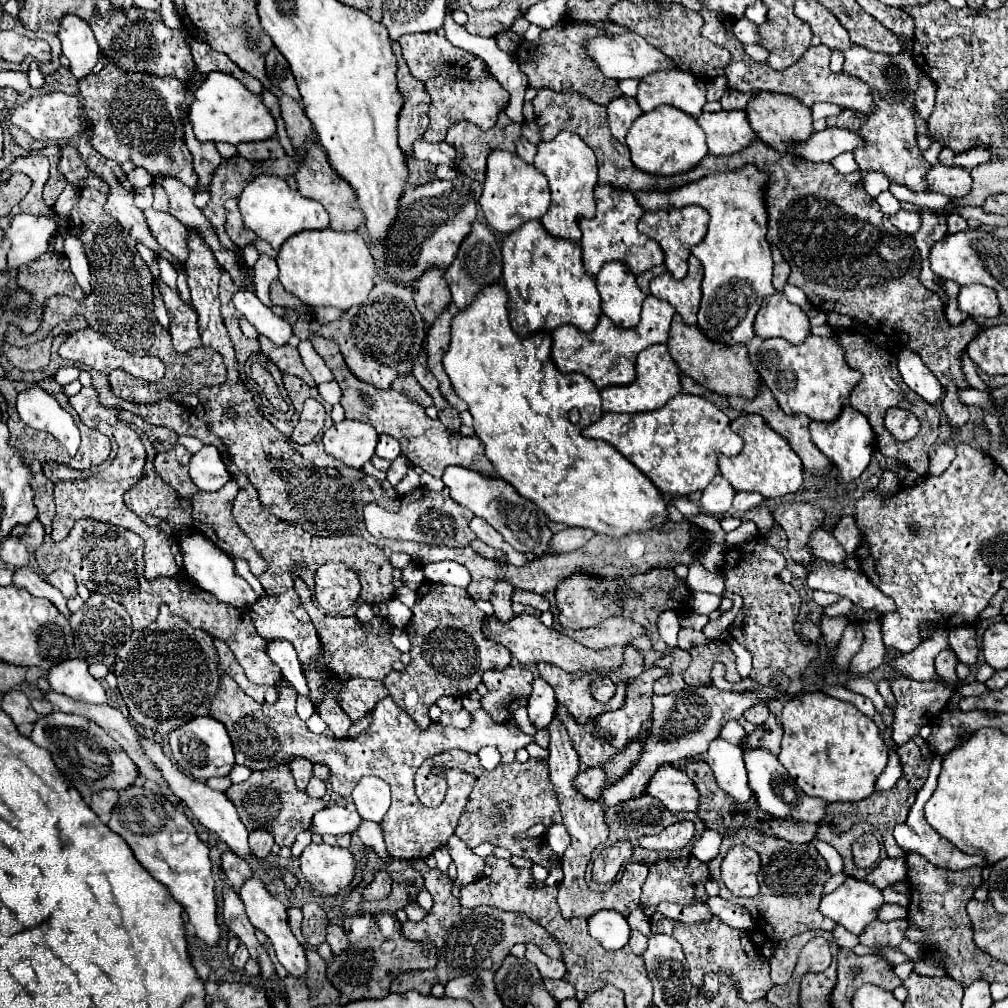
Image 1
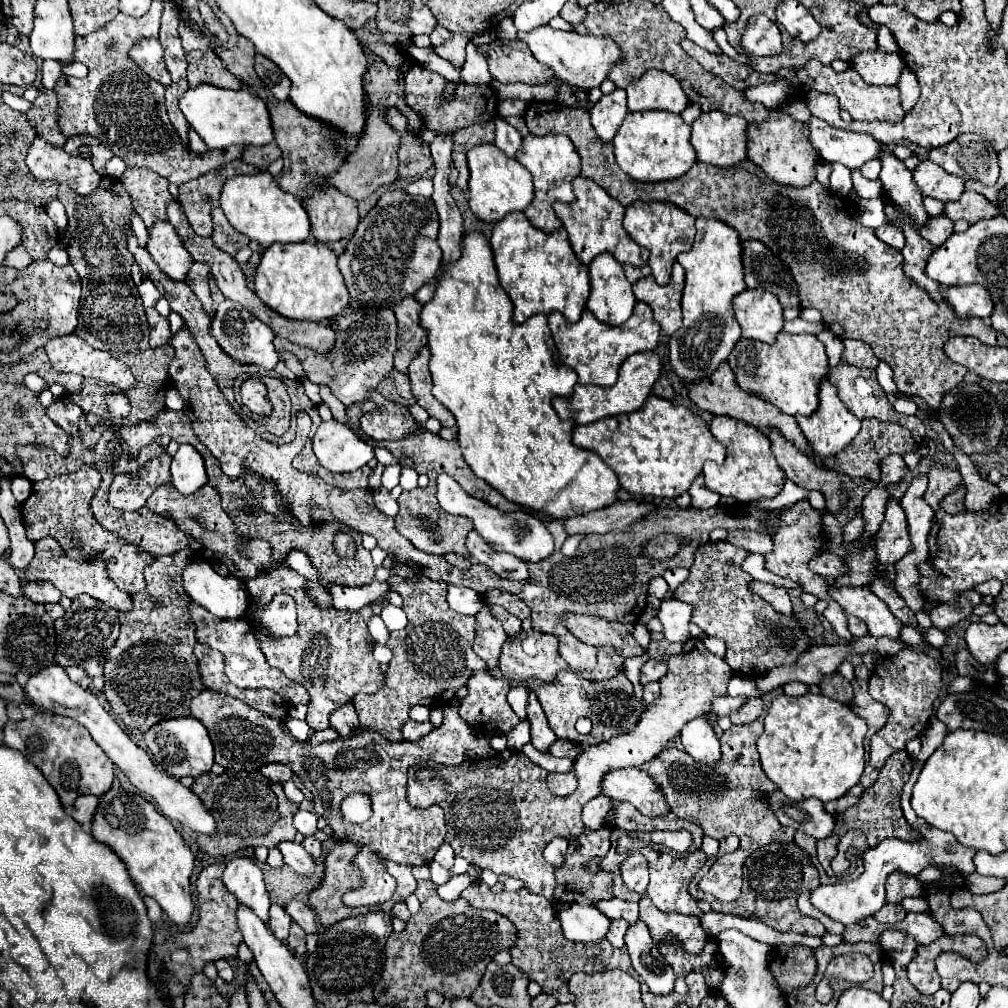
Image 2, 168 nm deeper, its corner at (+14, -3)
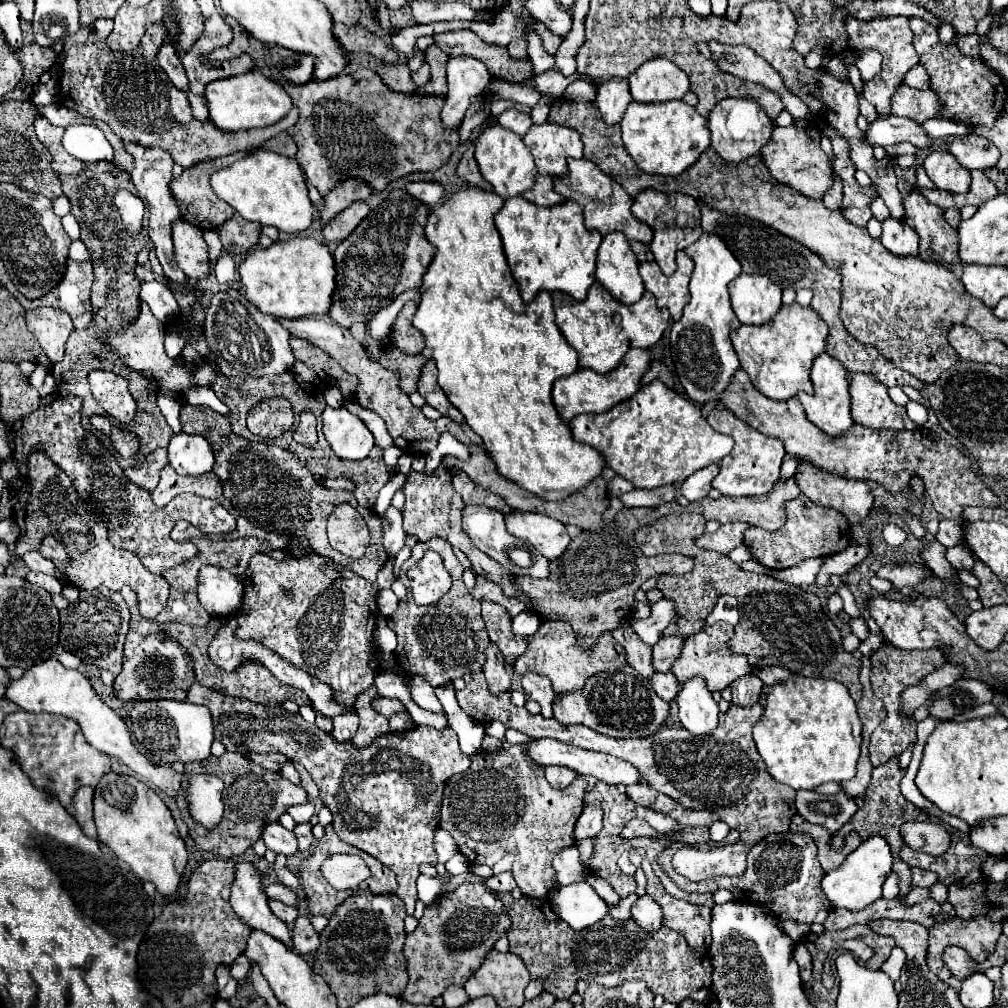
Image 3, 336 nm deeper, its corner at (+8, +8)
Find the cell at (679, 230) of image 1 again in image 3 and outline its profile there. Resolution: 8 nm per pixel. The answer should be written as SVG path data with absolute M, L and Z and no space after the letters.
M643 190L635 196L633 208L631 208L633 216L639 218L641 222L649 224L653 230L653 240L651 240L651 252L655 256L655 262L659 264L659 268L663 270L663 274L671 276L675 272L675 254L677 250L685 250L687 246L691 246L693 242L699 240L701 232L701 212L697 206L697 200L693 196L687 194L679 194L679 192L657 192L657 190Z

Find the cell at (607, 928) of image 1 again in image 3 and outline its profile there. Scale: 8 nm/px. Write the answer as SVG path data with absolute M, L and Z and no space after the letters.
M587 882L557 886L547 894L553 912L573 930L583 930L607 914L607 904Z

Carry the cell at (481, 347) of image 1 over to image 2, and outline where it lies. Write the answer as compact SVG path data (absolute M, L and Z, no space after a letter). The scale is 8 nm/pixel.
M467 233L465 235L465 241L463 241L463 255L459 261L451 263L449 267L445 267L441 279L437 281L437 291L435 291L435 297L423 305L423 311L421 311L421 325L429 331L429 347L431 347L431 361L429 361L429 371L431 371L431 377L433 377L433 395L435 399L439 399L457 419L457 427L459 427L459 443L461 443L461 437L463 437L463 457L465 461L469 463L469 467L473 469L473 473L487 481L493 489L501 491L501 495L505 495L505 499L509 499L511 503L517 503L521 507L529 507L529 509L535 509L535 511L541 511L553 519L567 519L567 517L573 517L573 515L581 515L581 513L587 513L587 511L593 511L593 509L603 509L603 507L609 507L613 505L615 501L619 501L617 497L617 491L621 489L621 483L617 479L617 473L605 465L605 461L595 453L595 451L587 451L587 449L581 449L581 447L575 447L571 443L571 429L575 427L571 421L563 421L559 419L557 411L553 411L553 397L569 397L573 393L573 387L577 383L577 373L563 365L559 359L557 359L557 349L555 349L555 343L551 339L551 331L547 327L547 317L545 315L533 315L531 319L527 319L525 323L521 325L515 325L513 319L511 319L511 299L509 295L503 291L503 287L499 285L499 279L497 279L497 271L495 271L495 263L493 263L493 253L491 253L491 247L487 243L487 239L481 235L481 233Z

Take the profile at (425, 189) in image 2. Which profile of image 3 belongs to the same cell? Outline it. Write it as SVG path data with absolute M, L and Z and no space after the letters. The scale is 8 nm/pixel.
M411 182L405 186L405 190L427 208L433 208L443 198L443 188L435 182Z

